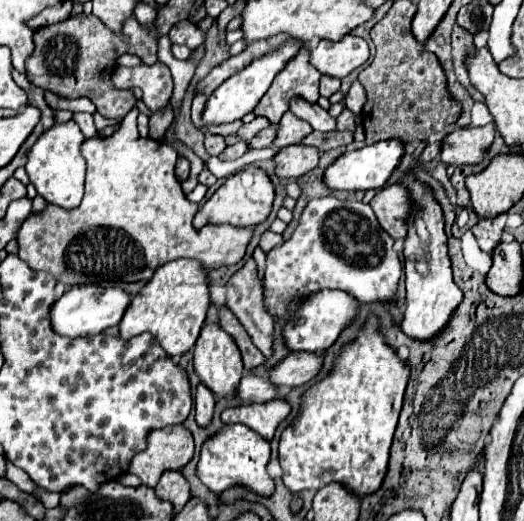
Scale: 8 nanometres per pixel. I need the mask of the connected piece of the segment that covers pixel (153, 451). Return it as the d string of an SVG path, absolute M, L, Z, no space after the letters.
M168 426L148 434L146 450L130 460L128 472L138 476L142 484L154 488L164 470L180 470L192 460L192 456L192 434L184 426Z

